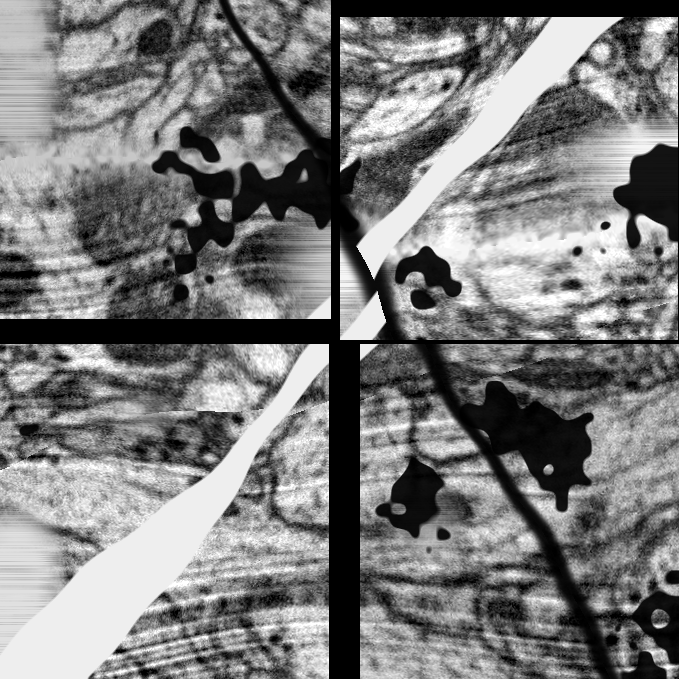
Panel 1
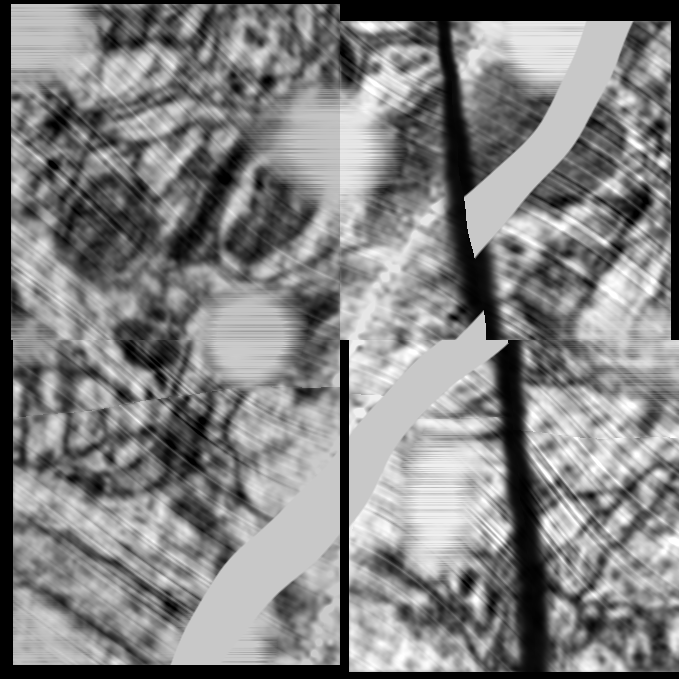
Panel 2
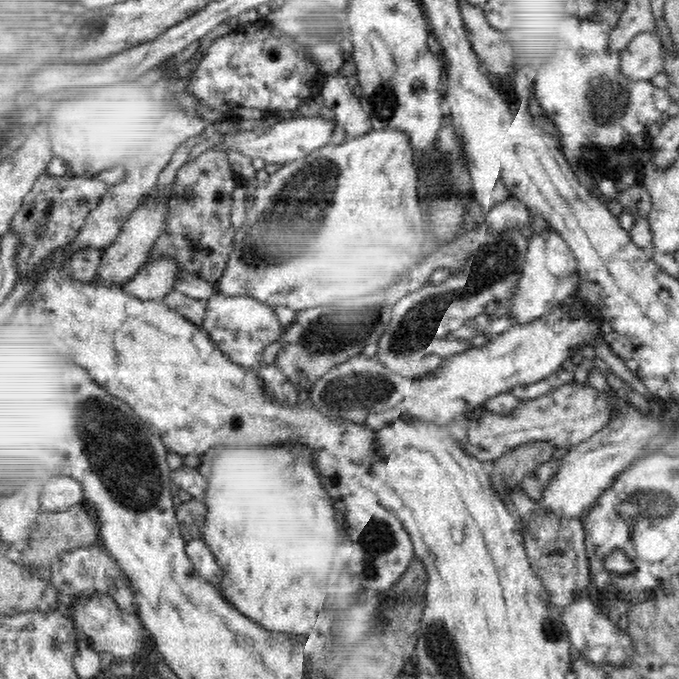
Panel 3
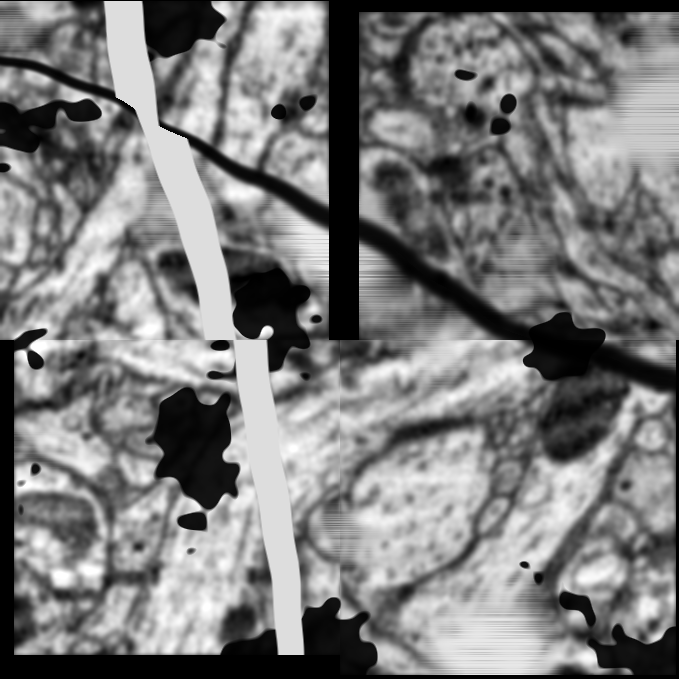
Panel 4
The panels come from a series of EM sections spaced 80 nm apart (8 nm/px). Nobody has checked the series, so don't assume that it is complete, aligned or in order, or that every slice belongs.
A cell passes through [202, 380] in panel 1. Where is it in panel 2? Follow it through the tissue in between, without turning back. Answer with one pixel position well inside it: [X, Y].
[200, 377]

